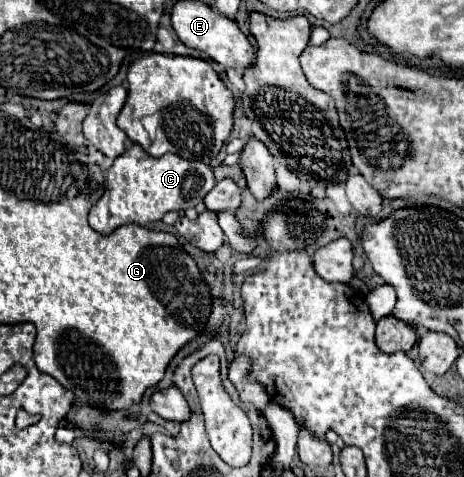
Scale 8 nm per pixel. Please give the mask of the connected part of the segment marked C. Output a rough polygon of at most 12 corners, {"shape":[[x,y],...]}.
{"shape":[[133,144],[107,170],[89,224],[161,220],[195,208],[211,166]]}

